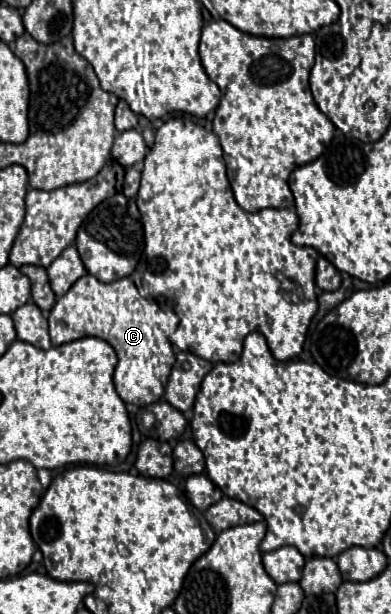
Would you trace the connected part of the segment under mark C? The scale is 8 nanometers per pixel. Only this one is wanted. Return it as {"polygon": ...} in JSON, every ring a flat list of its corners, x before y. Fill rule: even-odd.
{"polygon":[[92,274,82,276,50,310,50,338,54,346,96,336,106,340,118,354,114,370,114,386,126,404,150,406,164,396,164,388,176,362,167,331,178,327,176,312,162,300,142,298,130,277,114,282,100,282]]}

